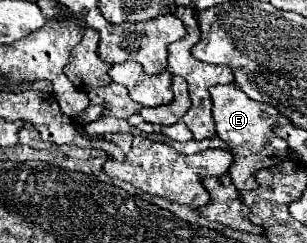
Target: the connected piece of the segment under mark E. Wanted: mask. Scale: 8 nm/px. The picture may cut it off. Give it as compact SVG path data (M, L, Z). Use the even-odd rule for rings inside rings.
M232 83L210 87L210 95L212 95L212 103L214 103L212 115L216 121L216 133L222 141L226 141L236 151L234 163L228 173L230 173L236 189L250 191L256 187L254 173L288 159L288 143L272 131L272 125L278 123L280 113L278 113L278 109L274 109L268 103L252 101L246 93L236 89Z

